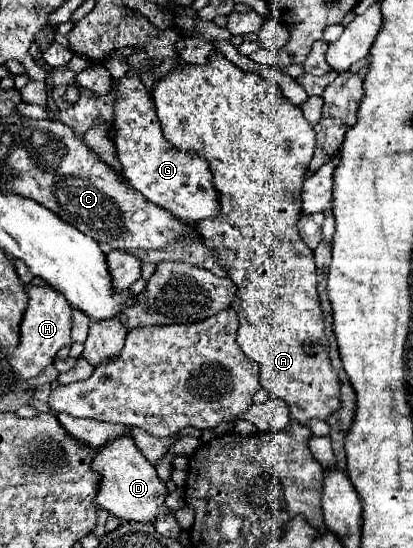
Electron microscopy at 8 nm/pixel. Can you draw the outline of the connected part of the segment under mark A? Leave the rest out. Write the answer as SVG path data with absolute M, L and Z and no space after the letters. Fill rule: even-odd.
M212 53L208 57L208 63L204 65L176 65L166 77L162 77L160 81L156 81L152 85L152 97L158 109L158 119L162 123L164 135L166 139L172 141L172 145L176 149L190 149L196 151L200 157L204 157L210 165L210 171L214 175L214 185L220 193L220 203L222 203L222 211L216 219L206 219L196 223L196 231L198 235L204 239L204 245L216 255L218 263L230 273L230 279L236 283L238 293L234 297L232 309L238 313L240 317L240 327L238 327L238 345L240 349L248 355L248 359L256 361L260 367L260 389L264 389L270 399L282 399L288 407L290 407L290 419L298 421L298 423L308 423L310 419L322 419L328 421L330 415L334 411L340 409L342 399L340 399L340 379L338 373L334 371L334 367L330 365L330 347L324 343L326 341L326 329L324 329L324 317L322 317L322 307L320 307L320 299L318 299L318 281L316 281L316 265L314 265L314 255L312 249L300 239L298 229L296 229L296 221L300 219L300 193L302 193L302 183L304 183L304 175L308 171L308 163L314 155L314 129L312 125L304 119L300 107L296 107L294 103L290 103L278 85L270 83L268 79L256 75L256 73L244 73L242 69L238 69L234 63L230 63L222 53Z

